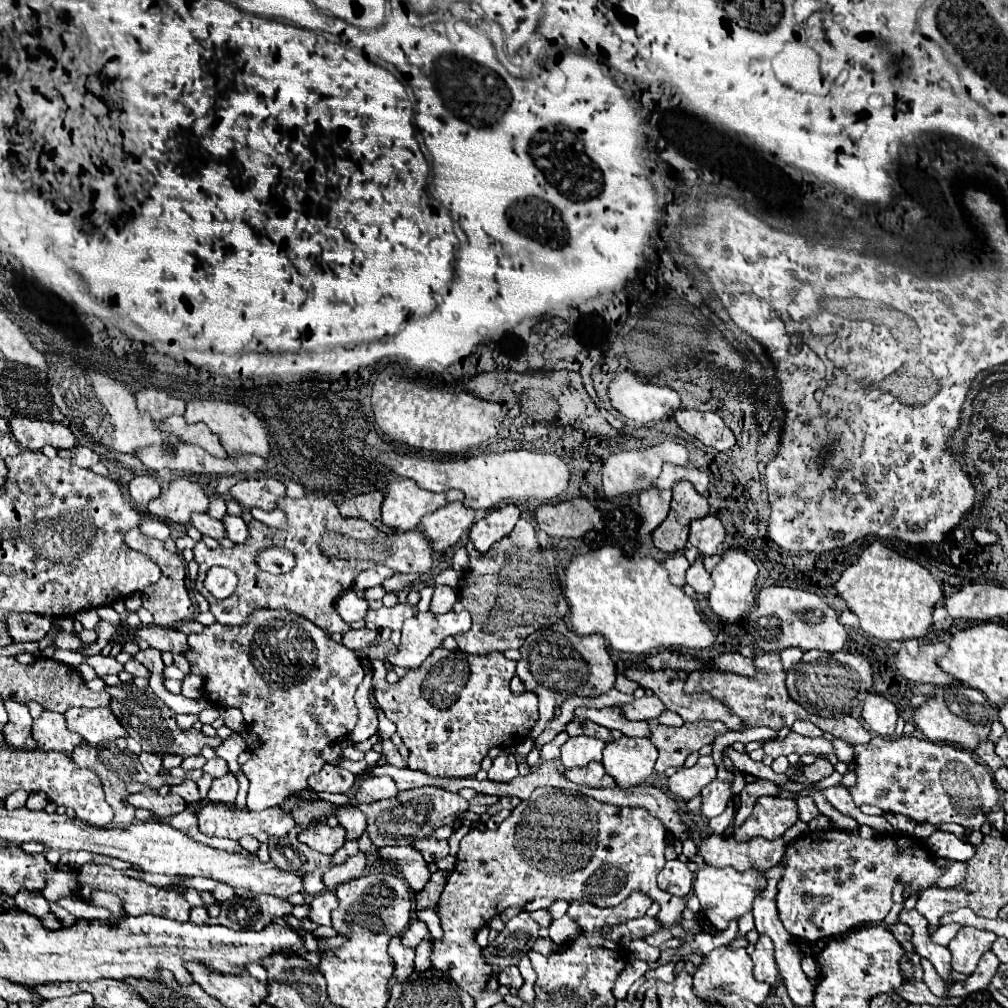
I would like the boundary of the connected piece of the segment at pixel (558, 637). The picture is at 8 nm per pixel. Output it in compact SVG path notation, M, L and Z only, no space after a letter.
M564 621L554 623L548 629L536 631L526 637L524 645L520 647L520 661L518 661L518 677L538 697L540 719L532 729L532 737L538 737L546 725L556 719L554 709L562 705L564 699L578 695L578 697L600 697L614 689L616 683L616 665L606 651L606 643L602 635L588 635L578 637Z

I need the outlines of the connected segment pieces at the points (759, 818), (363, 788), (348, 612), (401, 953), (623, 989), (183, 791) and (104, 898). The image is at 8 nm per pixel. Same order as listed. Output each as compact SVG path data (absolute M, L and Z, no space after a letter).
M760 797L756 801L756 807L752 811L752 817L748 817L736 831L734 831L734 839L738 843L750 841L754 837L764 837L764 839L780 839L786 829L790 829L794 823L798 821L798 807L796 807L796 799L782 799L782 797Z
M366 777L354 797L321 792L317 793L314 799L330 801L337 805L362 805L362 803L374 803L380 799L396 797L396 795L398 795L398 787L392 777Z
M348 591L348 593L340 595L340 599L336 601L336 611L346 623L362 621L364 615L368 613L368 609L370 609L368 603L360 595L356 595L356 591Z
M396 935L396 937L392 937L392 941L388 945L388 955L394 961L394 975L392 975L390 983L388 983L390 989L392 989L396 983L408 981L408 977L412 975L412 971L414 971L414 951L406 949L400 943L400 935Z
M632 960L626 964L624 970L618 976L613 988L613 995L618 999L625 999L627 992L634 982L649 970L648 964L640 960Z
M182 781L180 785L172 785L172 787L170 787L170 793L180 795L186 803L196 803L196 801L200 801L198 785L196 785L194 781Z
M94 891L90 903L96 905L96 907L108 909L112 913L112 917L110 917L112 921L120 921L120 919L126 917L126 911L124 911L124 905L120 903L120 899L116 895L108 893L108 891Z

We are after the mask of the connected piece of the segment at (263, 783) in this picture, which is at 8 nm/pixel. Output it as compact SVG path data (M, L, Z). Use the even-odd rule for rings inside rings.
M288 609L254 611L240 627L220 623L208 625L202 633L188 635L188 645L190 649L184 657L190 661L192 673L204 677L206 697L216 705L238 707L244 715L246 727L264 743L254 749L254 755L242 765L242 771L250 781L248 811L274 807L286 797L306 789L308 777L324 767L318 751L336 739L348 737L358 723L354 693L364 679L364 669L358 655L352 649L332 641L330 635L312 621L302 619Z

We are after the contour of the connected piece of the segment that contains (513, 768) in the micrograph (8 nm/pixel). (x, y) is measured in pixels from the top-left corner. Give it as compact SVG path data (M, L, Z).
M500 755L494 759L492 769L488 771L488 779L492 781L512 781L514 777L518 777L518 765L514 755Z

